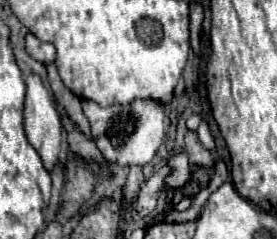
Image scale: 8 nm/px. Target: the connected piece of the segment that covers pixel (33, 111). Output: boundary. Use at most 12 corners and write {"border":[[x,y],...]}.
{"border":[[36,74],[26,76],[24,130],[48,172],[62,122]]}

